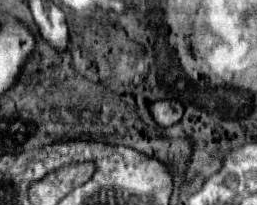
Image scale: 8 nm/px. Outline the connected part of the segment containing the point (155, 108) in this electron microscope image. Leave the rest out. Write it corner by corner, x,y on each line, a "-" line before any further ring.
156,101
150,105
150,115
160,127
170,127
182,119
184,107
178,101

